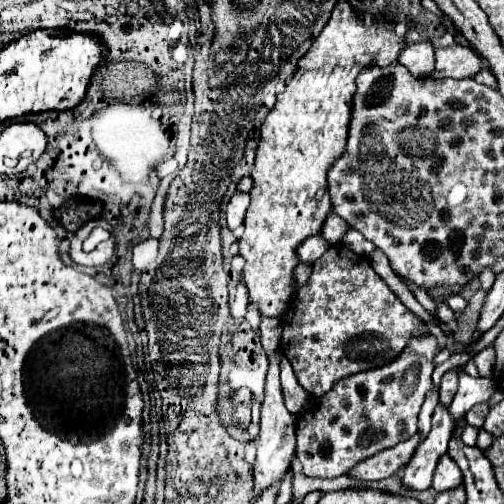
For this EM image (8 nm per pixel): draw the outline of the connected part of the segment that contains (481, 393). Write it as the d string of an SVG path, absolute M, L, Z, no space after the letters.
M458 374L458 390L452 404L448 406L456 426L464 420L466 412L472 406L488 402L492 394L494 394L494 384L488 382L486 378L472 378L468 374Z

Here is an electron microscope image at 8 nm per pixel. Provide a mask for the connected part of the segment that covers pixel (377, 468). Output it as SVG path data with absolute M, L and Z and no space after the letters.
M416 436L414 440L406 440L406 444L396 444L394 448L376 452L374 456L358 462L352 470L346 474L356 478L356 480L382 480L398 470L402 470L402 464L410 462L410 456L414 456L414 450L418 448L420 438Z

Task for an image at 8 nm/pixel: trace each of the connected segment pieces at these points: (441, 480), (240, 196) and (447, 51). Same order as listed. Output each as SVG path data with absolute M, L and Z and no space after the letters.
M446 454L438 462L438 468L436 468L434 480L432 480L432 488L436 492L446 492L446 490L452 490L458 486L462 486L462 472L460 472L458 464Z
M234 192L234 196L230 198L228 206L226 206L226 224L230 230L236 230L238 226L242 226L246 208L250 204L250 196L244 192Z
M450 44L436 50L436 66L432 78L472 78L482 68L480 58L470 46Z

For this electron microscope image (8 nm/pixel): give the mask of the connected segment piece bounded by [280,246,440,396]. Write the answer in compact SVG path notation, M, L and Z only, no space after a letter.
M330 246L314 262L312 276L304 286L298 288L288 312L290 314L286 314L282 322L280 350L290 360L300 386L310 396L322 396L344 376L390 364L408 346L410 336L420 338L424 334L440 332L436 324L424 322L400 302L400 298L390 290L390 286L374 272L370 260L354 254L346 246Z

